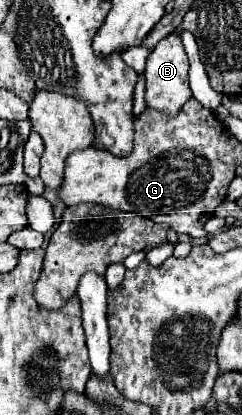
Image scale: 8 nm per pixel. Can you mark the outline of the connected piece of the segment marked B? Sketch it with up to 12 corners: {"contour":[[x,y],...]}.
{"contour":[[178,33],[146,61],[146,103],[176,115],[192,97]]}

